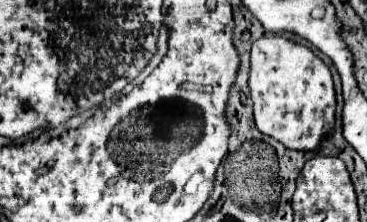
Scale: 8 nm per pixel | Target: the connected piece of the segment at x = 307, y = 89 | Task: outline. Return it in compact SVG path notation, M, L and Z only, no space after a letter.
M265 36L253 42L251 48L251 74L249 74L251 98L255 104L255 124L257 128L279 140L291 150L319 150L321 140L335 126L335 88L329 66L319 60L307 46L287 40L283 36Z

